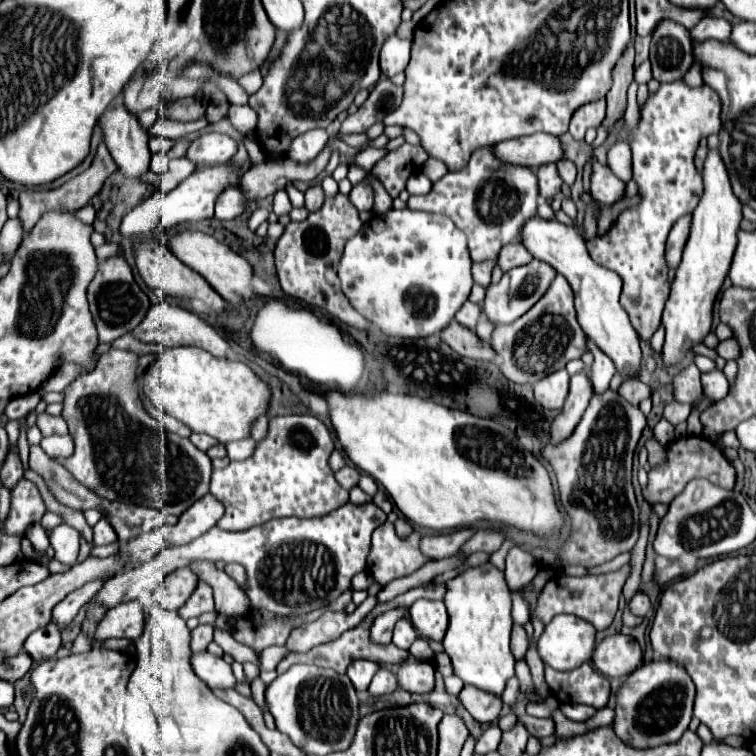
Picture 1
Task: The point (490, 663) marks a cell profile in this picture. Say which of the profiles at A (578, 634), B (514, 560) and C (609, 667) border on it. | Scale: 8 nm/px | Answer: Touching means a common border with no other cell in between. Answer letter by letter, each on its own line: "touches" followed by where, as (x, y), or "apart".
A: apart
B: touches (506, 582)
C: apart

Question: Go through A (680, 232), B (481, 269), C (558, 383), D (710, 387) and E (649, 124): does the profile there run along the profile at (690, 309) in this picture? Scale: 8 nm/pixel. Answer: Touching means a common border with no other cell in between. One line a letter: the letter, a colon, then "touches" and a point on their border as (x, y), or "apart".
A: touches (686, 241)
B: apart
C: apart
D: apart
E: touches (701, 193)

